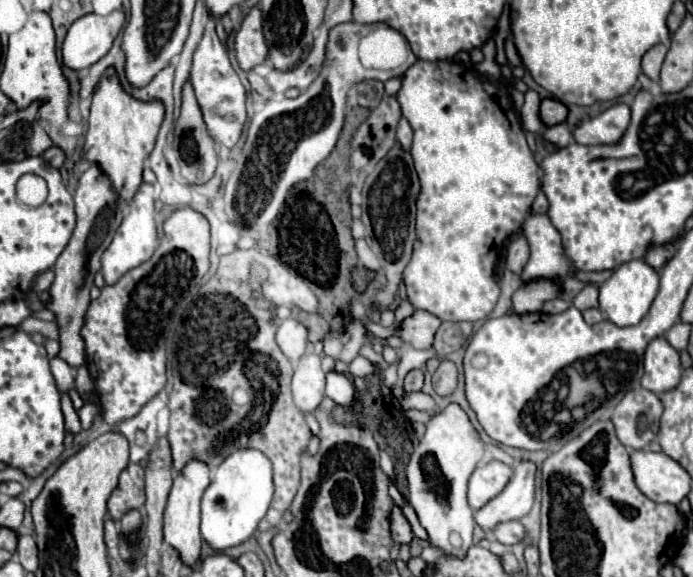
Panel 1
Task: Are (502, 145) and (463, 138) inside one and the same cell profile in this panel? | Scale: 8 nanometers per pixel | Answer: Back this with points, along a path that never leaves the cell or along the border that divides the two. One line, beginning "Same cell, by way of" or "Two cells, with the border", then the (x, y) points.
Same cell, by way of (501, 144)

